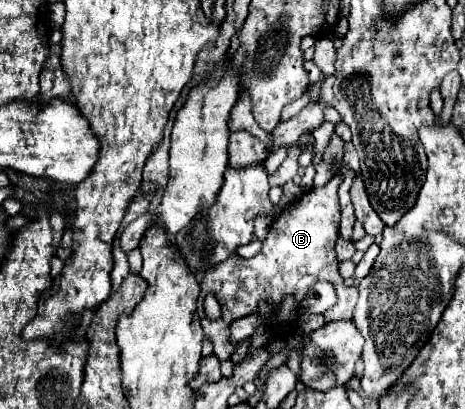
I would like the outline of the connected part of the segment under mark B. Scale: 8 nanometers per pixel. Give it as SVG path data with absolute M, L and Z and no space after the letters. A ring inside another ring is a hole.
M334 175L324 187L310 189L302 195L300 201L290 203L284 211L286 215L280 215L274 219L268 237L262 243L262 249L252 257L244 259L240 255L234 255L232 259L226 259L224 263L212 267L206 271L204 281L200 283L200 297L198 297L198 315L202 329L206 337L210 337L214 345L214 353L220 361L226 361L232 357L236 351L236 345L230 343L230 329L228 323L234 321L236 317L246 317L252 313L258 313L260 301L270 307L270 313L266 315L266 321L270 329L278 335L284 337L286 331L290 329L290 315L296 315L300 309L302 299L308 293L308 287L312 287L320 279L328 279L334 283L336 289L340 289L340 299L338 303L324 313L326 321L350 321L358 291L356 287L344 285L344 279L338 273L338 261L334 253L334 243L338 239L338 227L340 227L340 203L338 203L338 185L340 177ZM204 293L216 293L216 299L222 305L222 321L208 321L204 317Z

